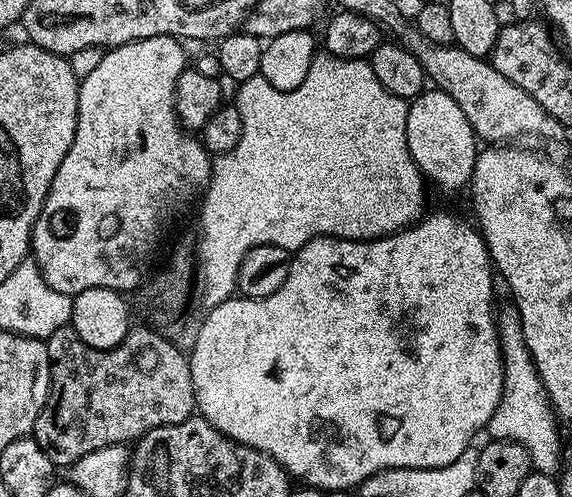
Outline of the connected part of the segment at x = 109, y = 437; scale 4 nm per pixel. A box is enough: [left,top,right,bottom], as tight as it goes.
[31,325,197,467]

